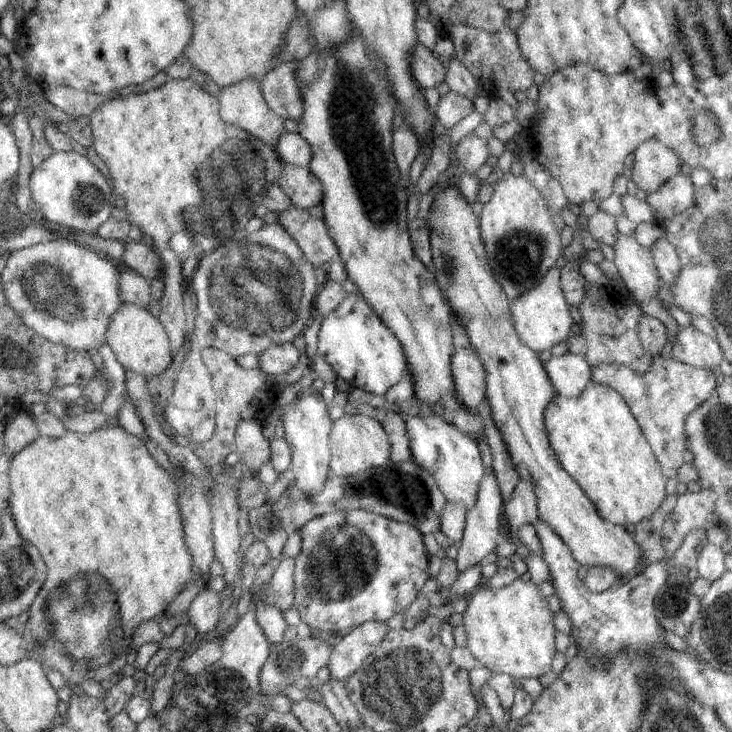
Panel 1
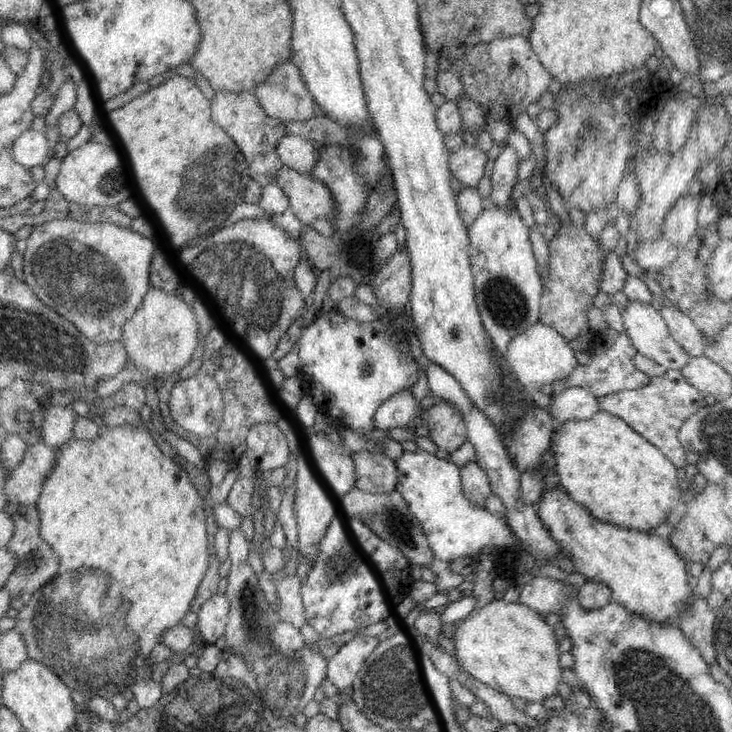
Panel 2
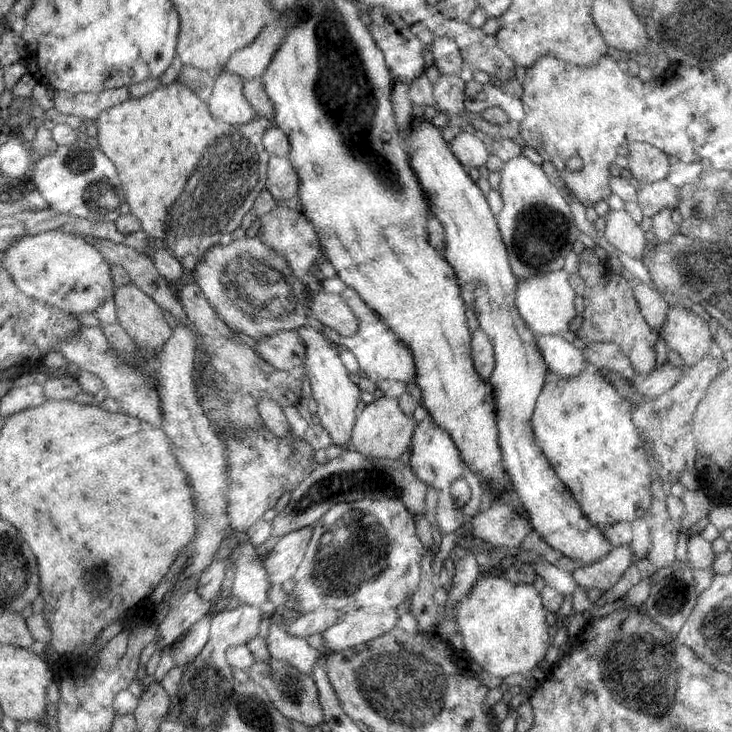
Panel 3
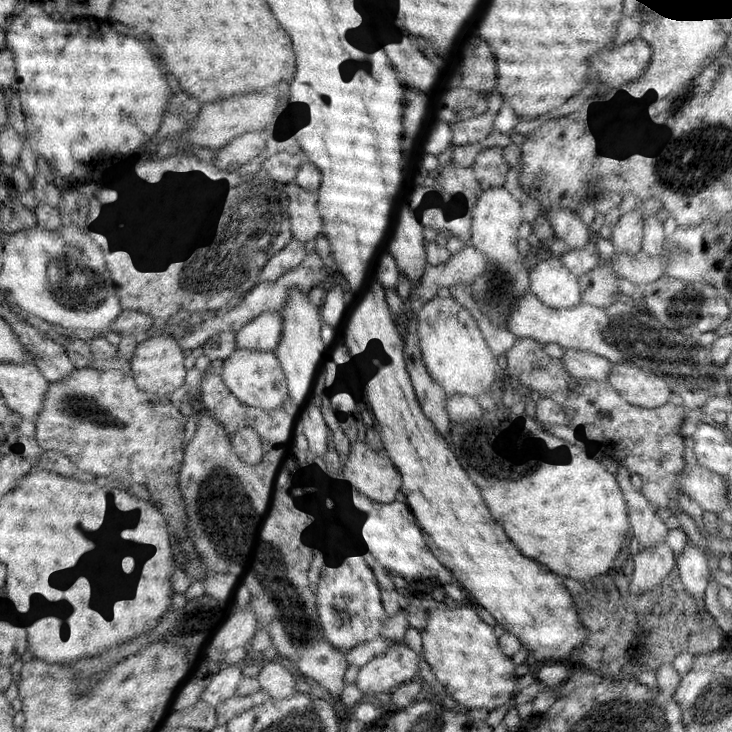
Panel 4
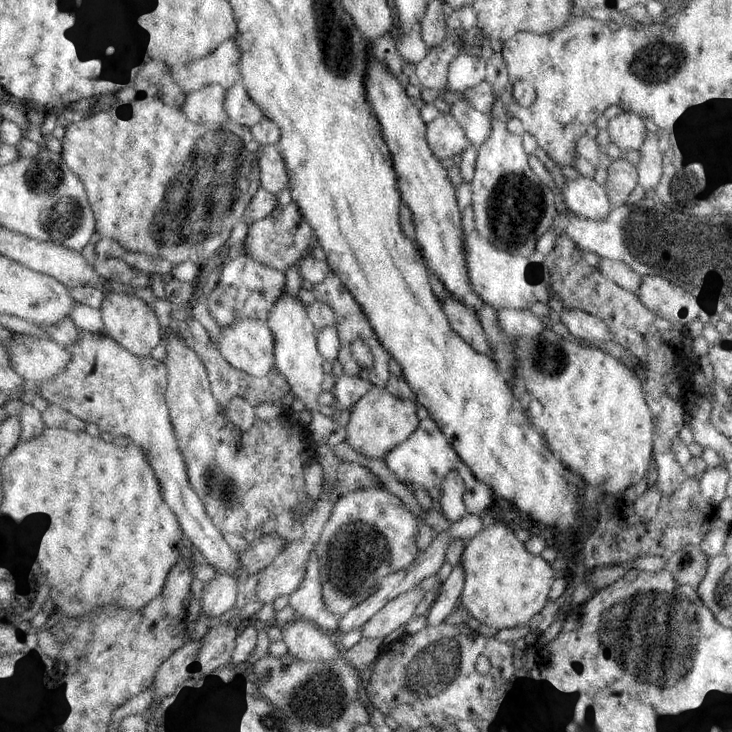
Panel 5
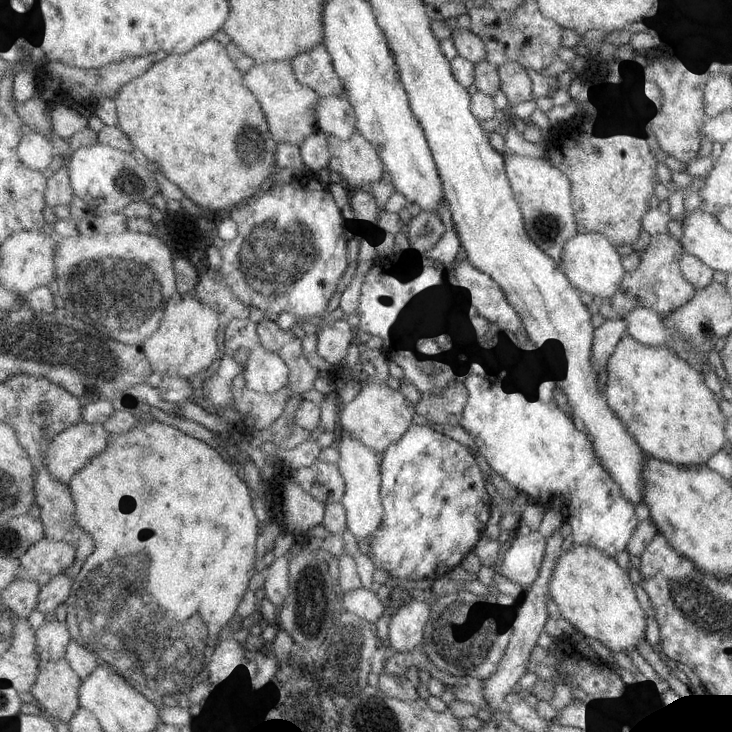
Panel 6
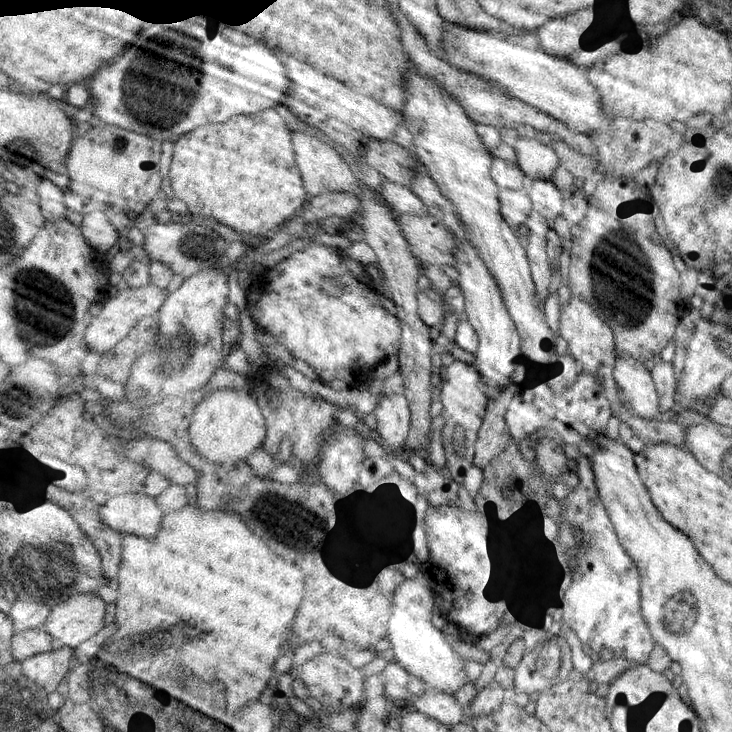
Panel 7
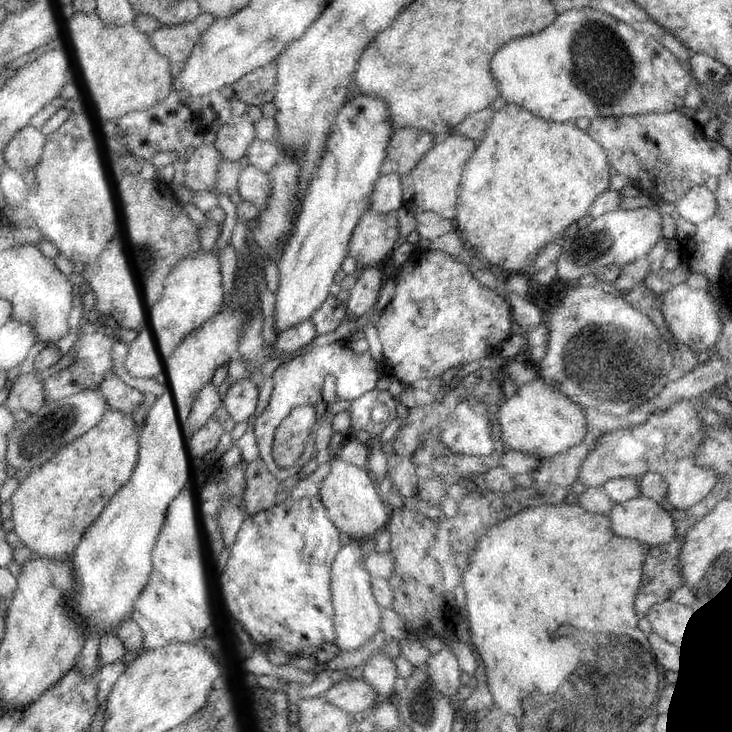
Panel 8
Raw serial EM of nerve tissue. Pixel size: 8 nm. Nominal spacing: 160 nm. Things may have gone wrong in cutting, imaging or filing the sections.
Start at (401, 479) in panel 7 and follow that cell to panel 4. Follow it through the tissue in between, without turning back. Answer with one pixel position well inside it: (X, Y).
(374, 475)

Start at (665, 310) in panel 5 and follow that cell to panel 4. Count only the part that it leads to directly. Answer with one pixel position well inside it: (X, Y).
(645, 389)

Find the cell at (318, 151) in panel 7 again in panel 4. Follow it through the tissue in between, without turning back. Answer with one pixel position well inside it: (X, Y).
(246, 147)

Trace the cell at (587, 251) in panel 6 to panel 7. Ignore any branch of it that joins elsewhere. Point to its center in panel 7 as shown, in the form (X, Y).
(632, 378)

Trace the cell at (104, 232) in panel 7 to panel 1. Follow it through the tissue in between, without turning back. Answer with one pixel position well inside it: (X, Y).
(1, 157)

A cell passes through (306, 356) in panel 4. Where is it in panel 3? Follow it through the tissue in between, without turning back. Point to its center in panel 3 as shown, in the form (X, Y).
(335, 395)

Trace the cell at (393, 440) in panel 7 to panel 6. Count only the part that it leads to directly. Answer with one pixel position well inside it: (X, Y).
(333, 338)

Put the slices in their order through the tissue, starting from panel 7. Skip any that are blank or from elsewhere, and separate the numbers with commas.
7, 8, 6, 2, 1, 3, 5, 4

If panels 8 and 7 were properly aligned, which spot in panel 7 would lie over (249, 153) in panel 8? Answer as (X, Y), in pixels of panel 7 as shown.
(512, 163)

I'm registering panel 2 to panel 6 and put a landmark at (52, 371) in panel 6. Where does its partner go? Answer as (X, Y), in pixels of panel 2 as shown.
(30, 370)

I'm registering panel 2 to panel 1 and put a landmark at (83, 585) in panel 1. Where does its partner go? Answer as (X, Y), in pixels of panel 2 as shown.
(96, 580)

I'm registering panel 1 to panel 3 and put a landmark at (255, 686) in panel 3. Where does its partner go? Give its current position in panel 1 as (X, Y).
(274, 711)

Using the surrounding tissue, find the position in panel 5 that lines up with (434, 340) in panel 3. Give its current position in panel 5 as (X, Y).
(412, 332)

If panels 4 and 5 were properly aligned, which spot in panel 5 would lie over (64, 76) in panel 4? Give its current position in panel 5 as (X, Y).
(31, 40)

